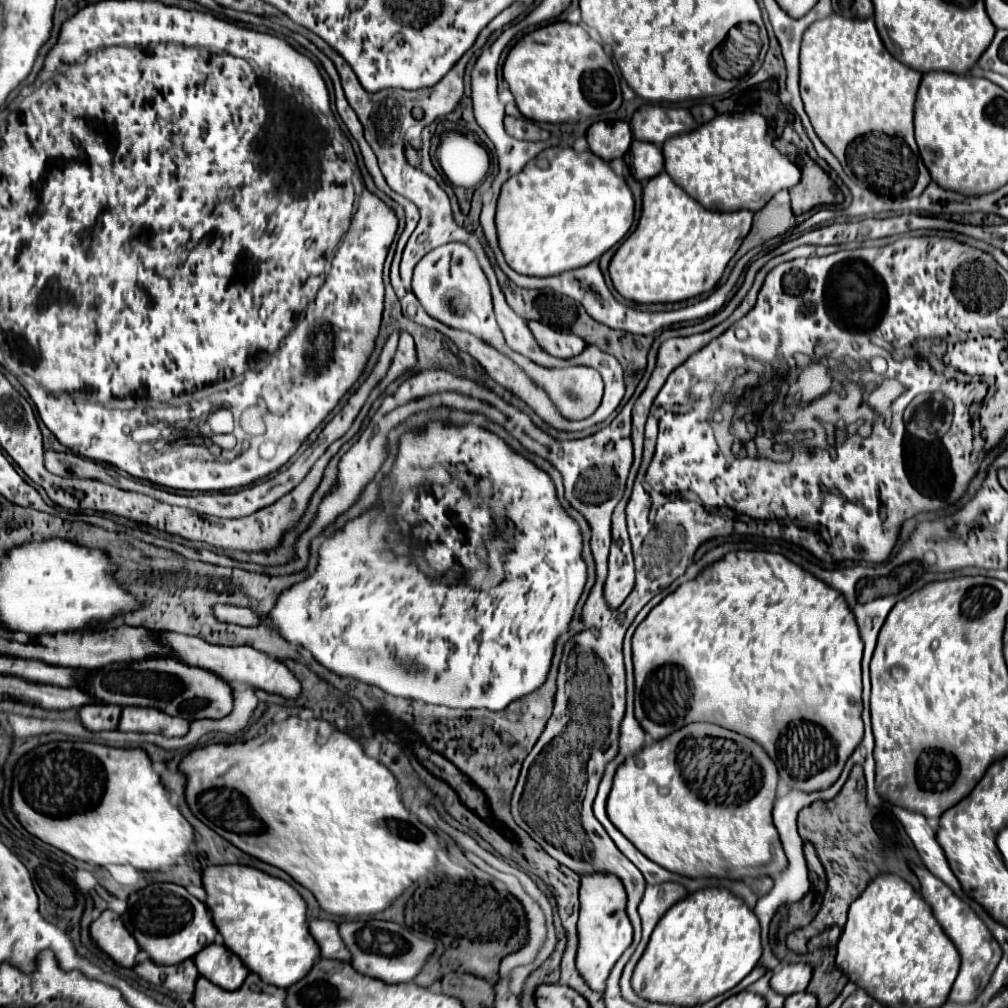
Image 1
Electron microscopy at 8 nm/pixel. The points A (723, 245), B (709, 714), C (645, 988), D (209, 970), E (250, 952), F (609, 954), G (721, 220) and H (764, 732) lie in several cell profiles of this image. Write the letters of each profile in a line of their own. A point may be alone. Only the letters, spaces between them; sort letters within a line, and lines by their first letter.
A G
B H
C
D
E
F

